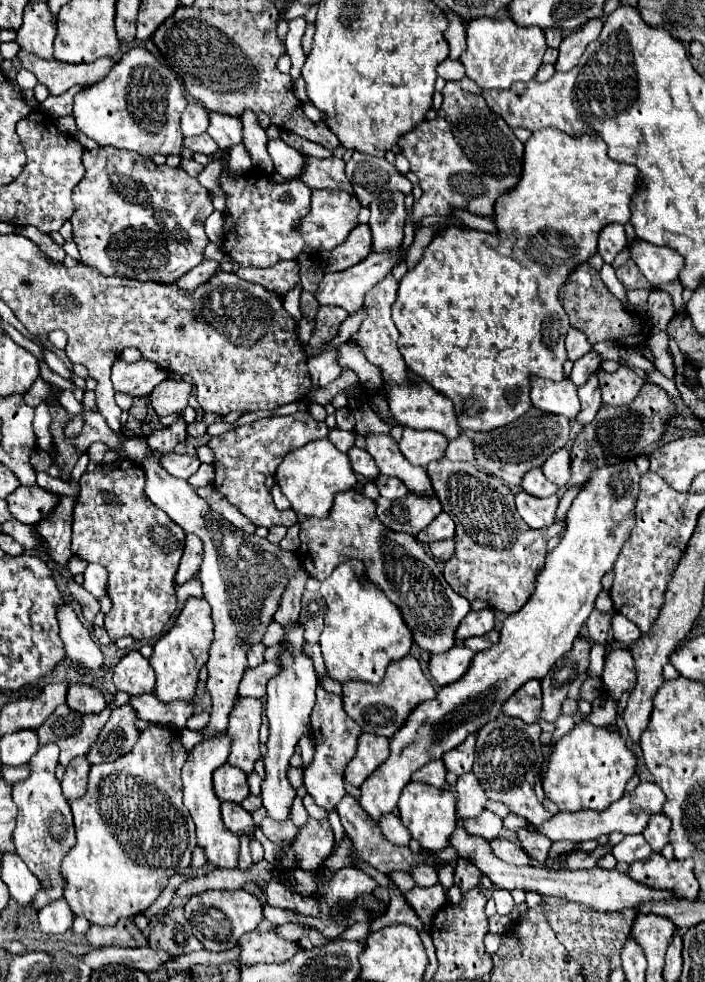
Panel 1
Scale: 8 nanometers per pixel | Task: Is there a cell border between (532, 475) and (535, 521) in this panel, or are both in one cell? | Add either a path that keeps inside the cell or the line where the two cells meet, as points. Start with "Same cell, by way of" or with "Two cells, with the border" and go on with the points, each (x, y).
Two cells, with the border (523, 491), (525, 491), (527, 494), (531, 494), (531, 496), (536, 496), (539, 498), (546, 498), (551, 494), (556, 494)

